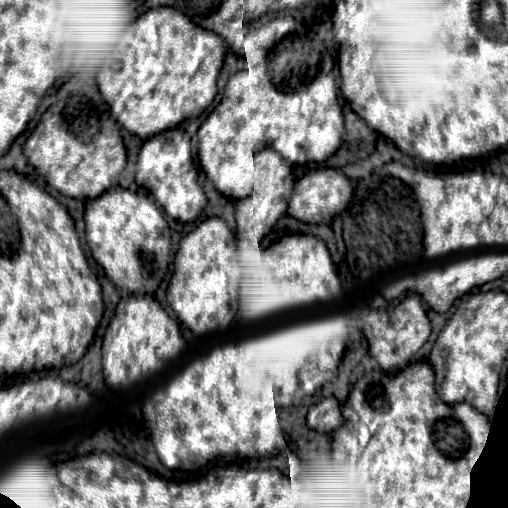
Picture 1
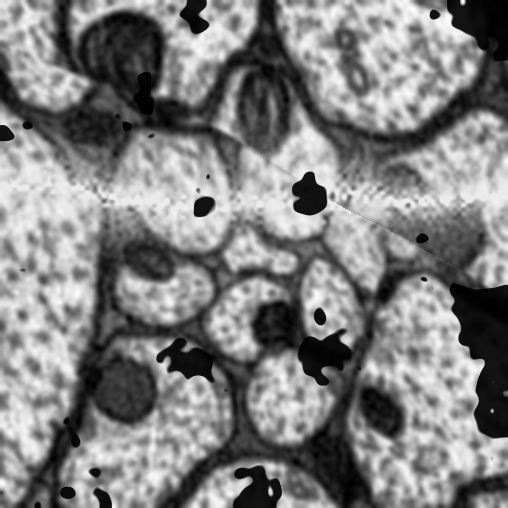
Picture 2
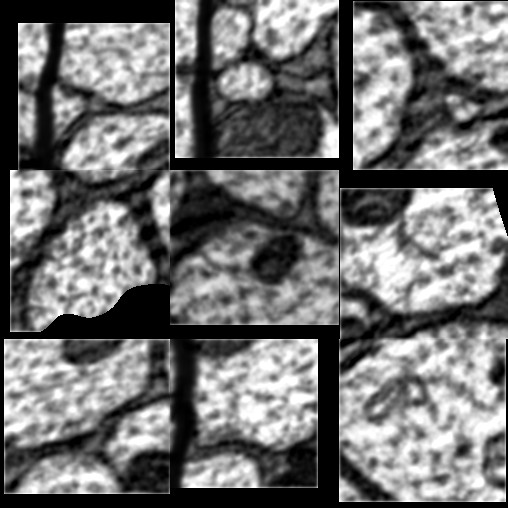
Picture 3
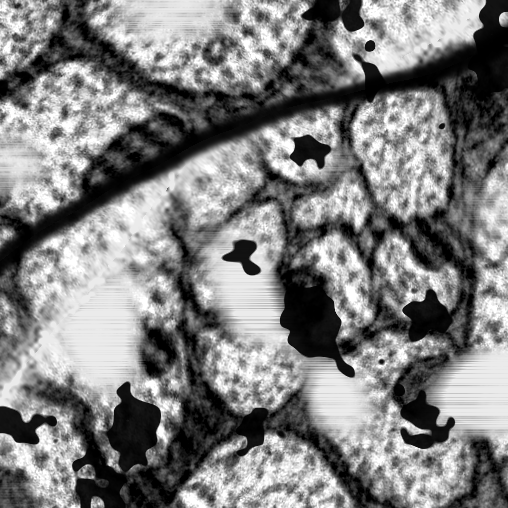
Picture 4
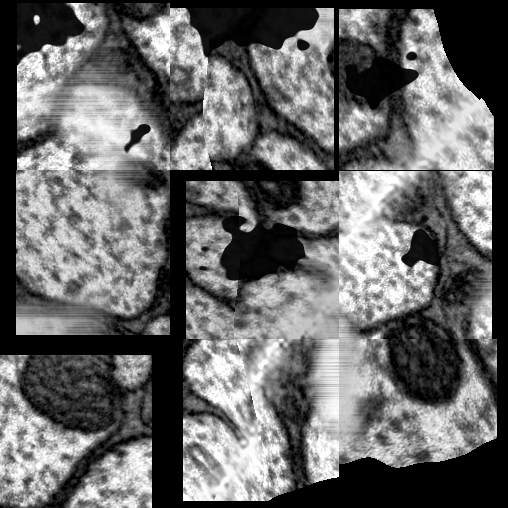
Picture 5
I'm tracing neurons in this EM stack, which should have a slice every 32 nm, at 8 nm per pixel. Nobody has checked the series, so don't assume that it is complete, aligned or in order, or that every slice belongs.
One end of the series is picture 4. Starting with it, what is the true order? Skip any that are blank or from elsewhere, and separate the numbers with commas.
4, 2, 5, 3, 1

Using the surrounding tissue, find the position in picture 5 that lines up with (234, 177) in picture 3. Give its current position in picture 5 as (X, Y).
(195, 147)

